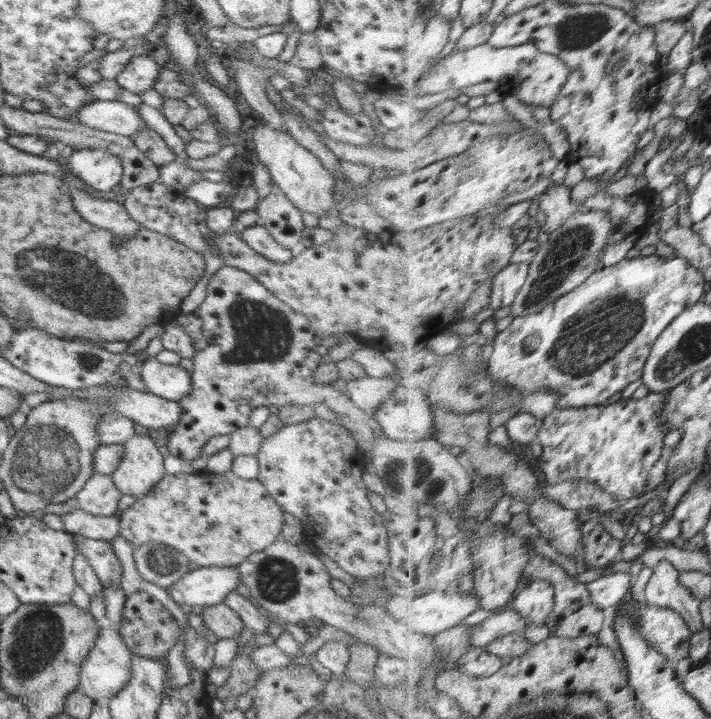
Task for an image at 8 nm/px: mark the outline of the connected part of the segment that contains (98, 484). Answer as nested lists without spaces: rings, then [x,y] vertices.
[[[94,473],[76,493],[77,508],[96,514],[96,516],[114,515],[118,509],[118,501],[122,494],[114,486],[111,475]]]

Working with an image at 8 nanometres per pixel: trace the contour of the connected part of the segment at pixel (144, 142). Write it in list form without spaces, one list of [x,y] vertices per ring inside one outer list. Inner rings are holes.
[[[144,127],[142,131],[136,131],[131,140],[140,153],[158,168],[178,157],[169,150],[170,146],[164,142],[164,139],[151,128]]]

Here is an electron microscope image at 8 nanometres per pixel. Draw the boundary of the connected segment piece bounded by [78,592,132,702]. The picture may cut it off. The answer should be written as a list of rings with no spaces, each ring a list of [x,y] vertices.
[[[104,592],[90,598],[89,610],[90,616],[98,624],[99,632],[93,650],[82,662],[78,690],[92,700],[105,702],[112,699],[130,681],[130,653],[132,652],[124,645],[121,635],[114,629],[114,622],[106,615]]]

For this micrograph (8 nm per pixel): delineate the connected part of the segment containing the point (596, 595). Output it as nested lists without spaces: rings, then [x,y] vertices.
[[[626,572],[606,575],[587,584],[592,600],[601,609],[610,608],[610,606],[617,607],[629,596],[632,586],[632,575]]]

